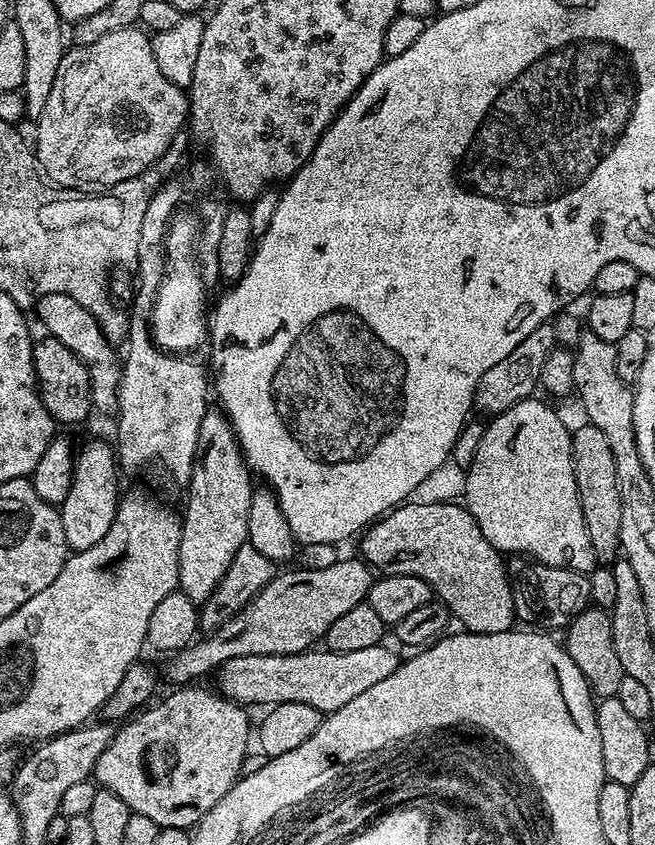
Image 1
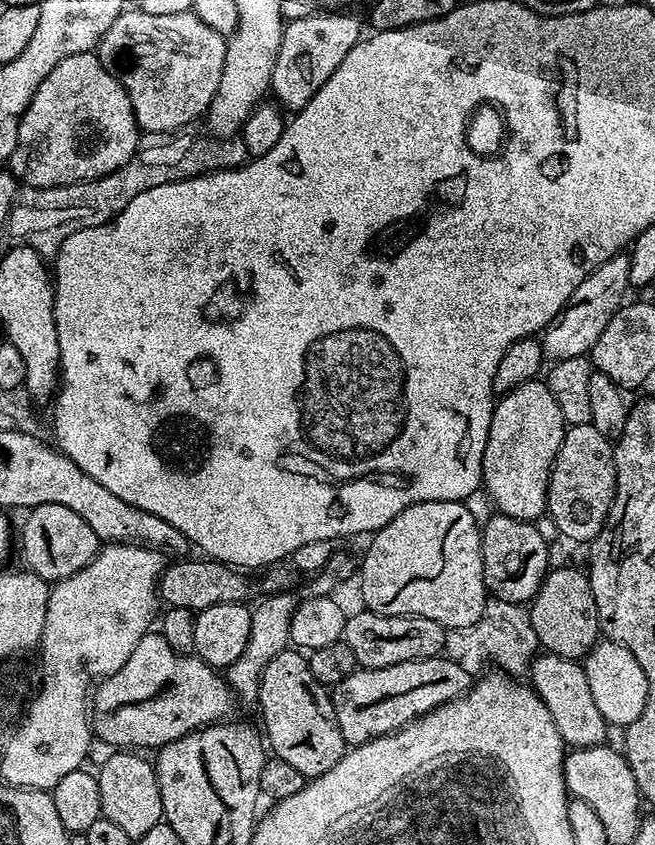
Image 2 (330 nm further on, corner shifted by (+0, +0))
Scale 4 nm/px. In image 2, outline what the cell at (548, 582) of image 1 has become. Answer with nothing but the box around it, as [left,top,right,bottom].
[480,514,550,605]

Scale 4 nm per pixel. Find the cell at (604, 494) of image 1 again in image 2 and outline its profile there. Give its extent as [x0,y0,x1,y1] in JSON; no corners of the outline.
[547,424,616,542]

